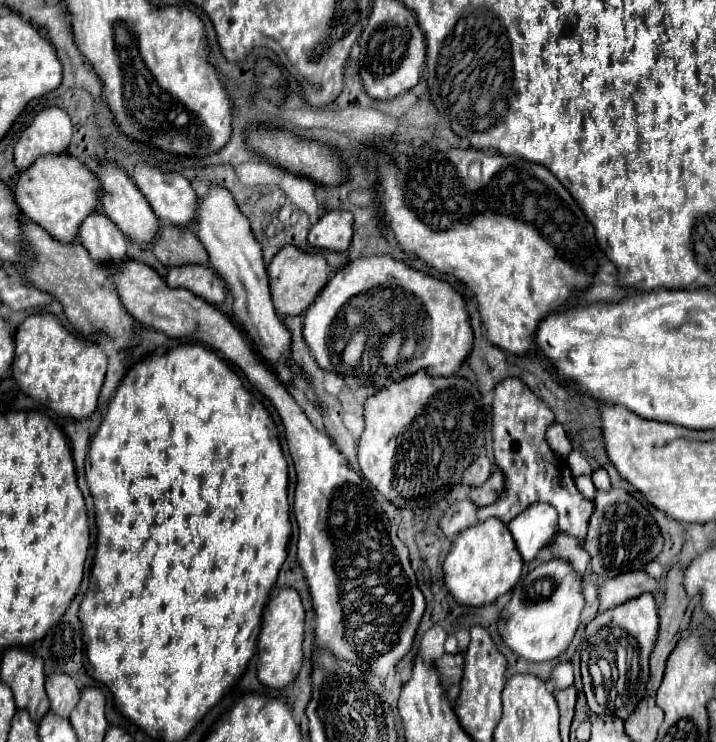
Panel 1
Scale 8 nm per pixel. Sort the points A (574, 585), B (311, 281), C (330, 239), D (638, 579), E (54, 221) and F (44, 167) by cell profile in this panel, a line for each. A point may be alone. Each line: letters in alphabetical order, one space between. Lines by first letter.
A
B
C
D
E F

